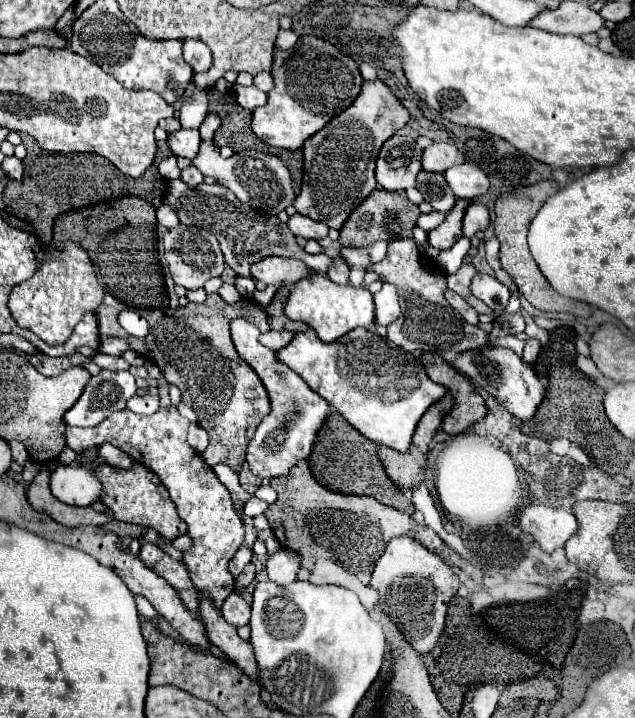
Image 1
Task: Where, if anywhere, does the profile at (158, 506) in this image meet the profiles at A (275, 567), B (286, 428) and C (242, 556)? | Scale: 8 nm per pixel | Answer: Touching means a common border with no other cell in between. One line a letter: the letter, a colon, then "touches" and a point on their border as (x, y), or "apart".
A: apart
B: apart
C: apart

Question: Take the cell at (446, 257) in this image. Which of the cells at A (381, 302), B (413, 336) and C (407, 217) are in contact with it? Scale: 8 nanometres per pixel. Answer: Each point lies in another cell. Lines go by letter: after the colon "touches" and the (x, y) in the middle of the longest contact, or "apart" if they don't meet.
A: apart
B: touches (440, 268)
C: apart

